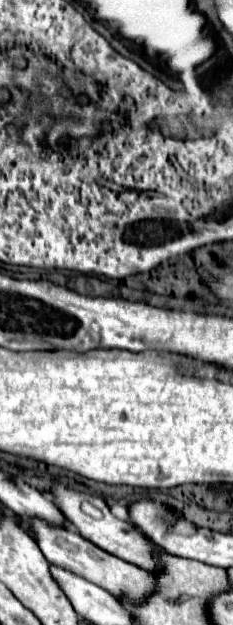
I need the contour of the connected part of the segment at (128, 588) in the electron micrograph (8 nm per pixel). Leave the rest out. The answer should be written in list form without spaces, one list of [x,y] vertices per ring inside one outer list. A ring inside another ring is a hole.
[[[29,516],[25,520],[31,524],[31,532],[35,536],[35,542],[39,544],[41,552],[45,554],[45,558],[51,564],[67,566],[69,570],[75,570],[75,574],[85,574],[85,578],[89,582],[95,582],[97,586],[105,588],[113,596],[125,596],[125,598],[131,598],[131,600],[139,600],[145,594],[151,594],[155,580],[149,572],[141,570],[139,566],[133,566],[133,564],[129,564],[121,558],[107,554],[105,550],[97,548],[93,542],[79,536],[79,532],[75,532],[69,526],[51,526],[41,518],[29,518]]]

